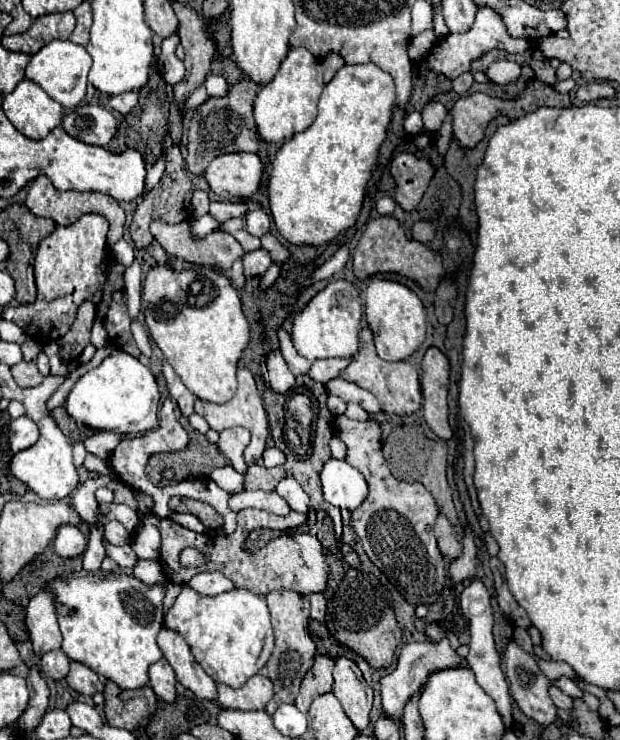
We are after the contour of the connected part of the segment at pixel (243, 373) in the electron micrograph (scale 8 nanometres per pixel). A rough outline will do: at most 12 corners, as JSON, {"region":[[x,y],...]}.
{"region":[[247,368],[229,402],[197,398],[195,412],[217,432],[247,428],[245,460],[261,458],[269,436],[267,412]]}

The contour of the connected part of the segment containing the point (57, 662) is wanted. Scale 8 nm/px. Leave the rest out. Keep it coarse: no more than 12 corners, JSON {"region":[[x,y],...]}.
{"region":[[63,650],[41,656],[43,676],[63,680],[71,660]]}

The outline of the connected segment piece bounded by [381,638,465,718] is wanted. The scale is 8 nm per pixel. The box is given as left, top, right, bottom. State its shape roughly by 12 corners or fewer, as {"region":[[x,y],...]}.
{"region":[[447,638],[401,648],[381,678],[385,714],[401,718],[431,672],[459,667]]}

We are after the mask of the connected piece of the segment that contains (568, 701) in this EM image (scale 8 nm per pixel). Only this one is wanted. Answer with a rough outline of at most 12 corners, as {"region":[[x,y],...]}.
{"region":[[551,686],[549,694],[557,708],[573,708],[573,698]]}

